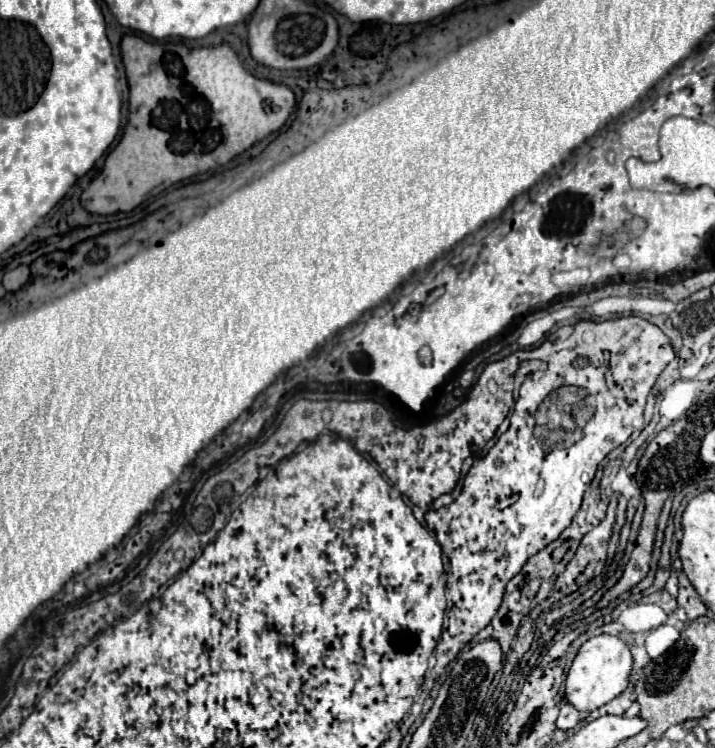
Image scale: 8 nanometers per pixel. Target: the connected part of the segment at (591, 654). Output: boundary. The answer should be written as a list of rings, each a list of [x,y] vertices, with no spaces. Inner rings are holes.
[[[599,634],[589,638],[577,652],[565,680],[565,700],[579,710],[581,716],[591,714],[593,710],[601,708],[603,704],[611,702],[615,696],[619,696],[627,684],[629,674],[633,666],[633,656],[625,642],[621,642],[617,636]]]

